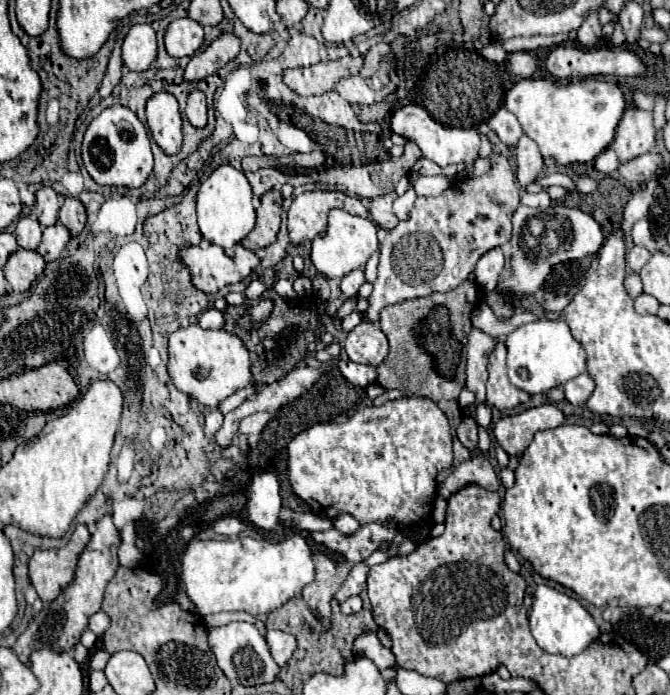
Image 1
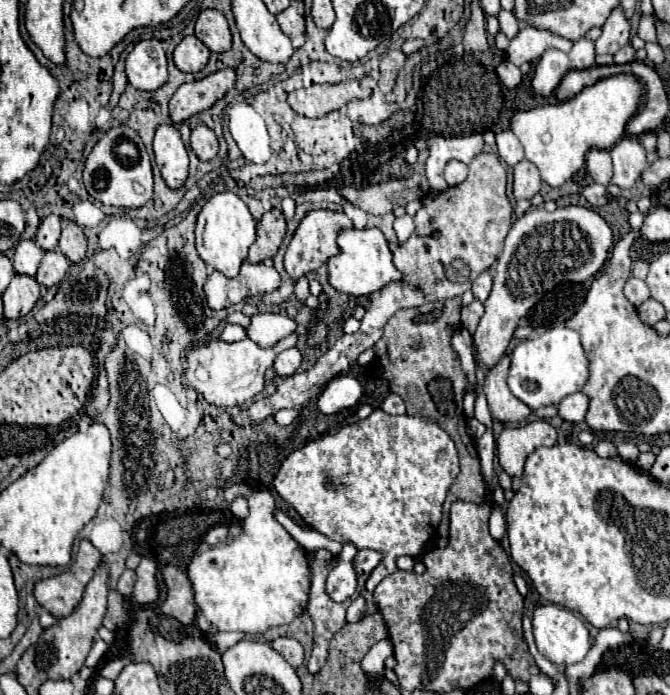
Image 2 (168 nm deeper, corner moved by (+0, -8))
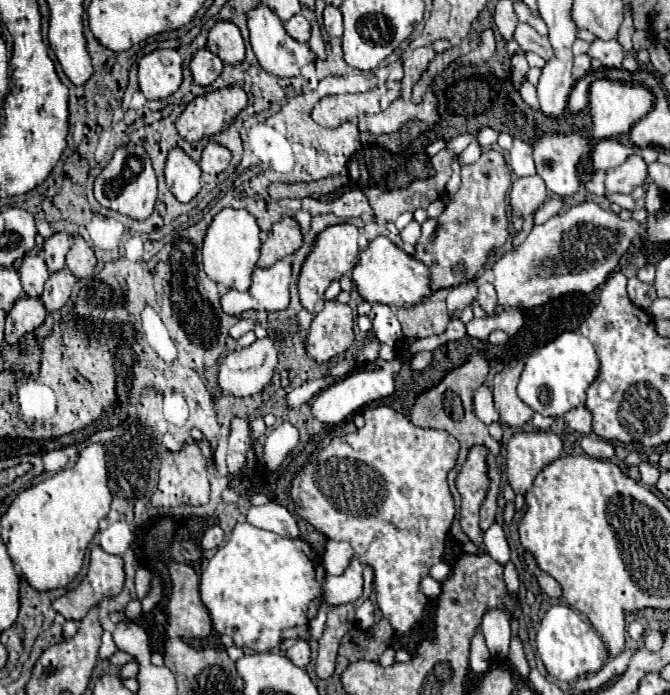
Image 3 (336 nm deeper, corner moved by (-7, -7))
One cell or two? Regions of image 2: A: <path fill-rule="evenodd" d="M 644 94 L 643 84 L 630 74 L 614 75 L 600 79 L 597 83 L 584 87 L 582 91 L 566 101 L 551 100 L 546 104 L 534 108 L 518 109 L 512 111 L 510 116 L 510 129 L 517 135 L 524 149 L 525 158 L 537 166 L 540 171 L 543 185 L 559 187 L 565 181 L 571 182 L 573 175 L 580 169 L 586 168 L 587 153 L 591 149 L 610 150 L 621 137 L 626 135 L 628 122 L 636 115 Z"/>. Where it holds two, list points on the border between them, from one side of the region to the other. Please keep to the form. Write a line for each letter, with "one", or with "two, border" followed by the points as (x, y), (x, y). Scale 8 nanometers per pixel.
A: one

